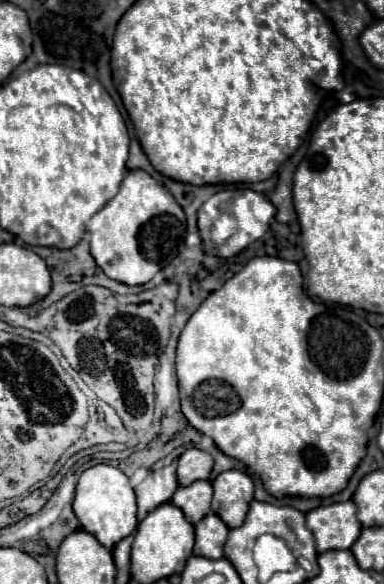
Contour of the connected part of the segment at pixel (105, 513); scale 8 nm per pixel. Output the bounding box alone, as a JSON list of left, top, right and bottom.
[73,464,137,550]

